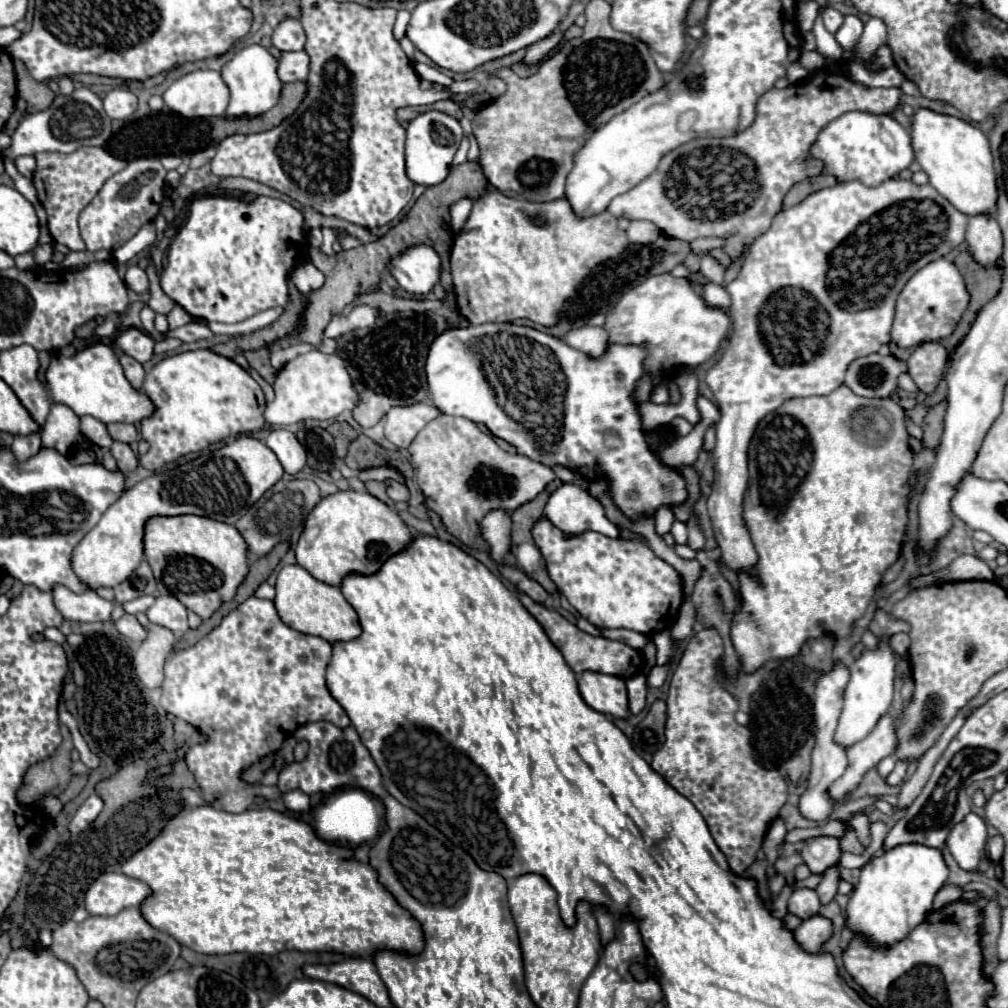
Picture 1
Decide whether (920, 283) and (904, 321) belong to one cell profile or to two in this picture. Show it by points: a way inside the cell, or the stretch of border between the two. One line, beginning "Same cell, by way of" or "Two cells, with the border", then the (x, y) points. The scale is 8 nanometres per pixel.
Same cell, by way of (915, 304)

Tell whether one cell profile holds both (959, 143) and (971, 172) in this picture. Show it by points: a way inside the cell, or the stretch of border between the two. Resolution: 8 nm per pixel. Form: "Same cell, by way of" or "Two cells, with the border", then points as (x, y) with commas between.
Same cell, by way of (972, 157)

